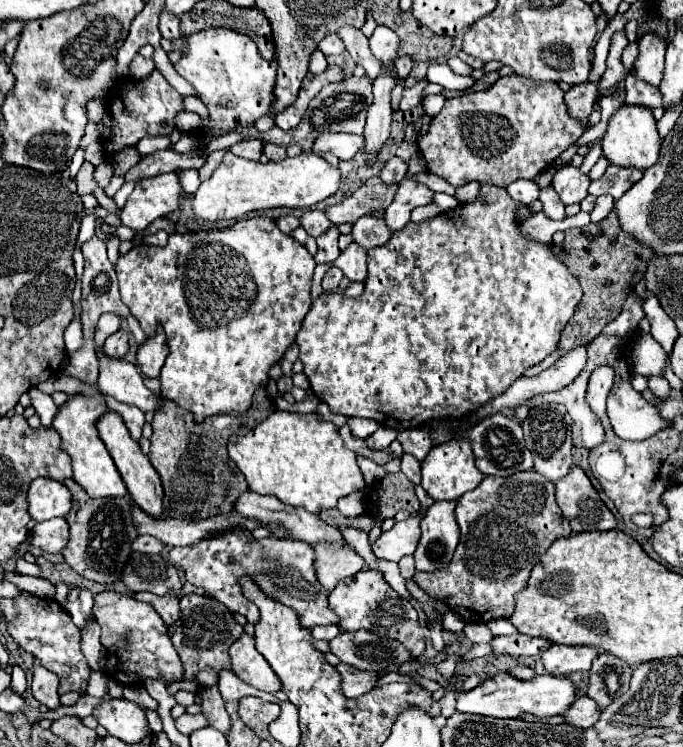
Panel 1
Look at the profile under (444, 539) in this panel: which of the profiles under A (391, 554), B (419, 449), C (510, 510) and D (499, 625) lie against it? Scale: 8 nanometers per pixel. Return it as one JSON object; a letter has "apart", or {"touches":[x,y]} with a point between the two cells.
{"A":{"touches":[420,536]},"B":"apart","C":{"touches":[455,547]},"D":"apart"}

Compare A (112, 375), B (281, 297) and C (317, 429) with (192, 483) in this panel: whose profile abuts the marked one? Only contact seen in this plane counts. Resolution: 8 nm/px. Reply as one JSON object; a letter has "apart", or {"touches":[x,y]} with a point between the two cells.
{"A":{"touches":[160,406]},"B":{"touches":[216,414]},"C":{"touches":[235,463]}}

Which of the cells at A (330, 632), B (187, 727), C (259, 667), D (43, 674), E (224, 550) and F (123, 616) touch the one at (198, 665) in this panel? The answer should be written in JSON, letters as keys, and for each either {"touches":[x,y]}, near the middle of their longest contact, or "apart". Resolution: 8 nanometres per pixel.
{"A":"apart","B":"apart","C":{"touches":[229,649]},"D":"apart","E":{"touches":[220,602]},"F":{"touches":[176,651]}}

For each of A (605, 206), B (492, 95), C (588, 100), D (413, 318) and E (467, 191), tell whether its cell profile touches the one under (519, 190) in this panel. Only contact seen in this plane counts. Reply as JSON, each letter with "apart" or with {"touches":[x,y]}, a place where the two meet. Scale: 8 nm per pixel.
{"A":"apart","B":{"touches":[519,178]},"C":"apart","D":{"touches":[511,196]},"E":"apart"}

